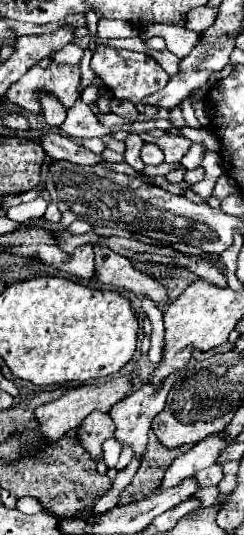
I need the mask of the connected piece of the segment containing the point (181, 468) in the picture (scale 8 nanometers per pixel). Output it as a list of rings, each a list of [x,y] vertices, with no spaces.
[[[214,434],[214,436],[200,440],[192,450],[184,452],[182,456],[178,456],[172,462],[172,466],[164,474],[160,490],[156,490],[156,492],[162,492],[162,488],[170,488],[170,486],[178,484],[182,478],[188,478],[194,472],[212,466],[222,448],[224,448],[224,442],[220,440],[220,434]]]

